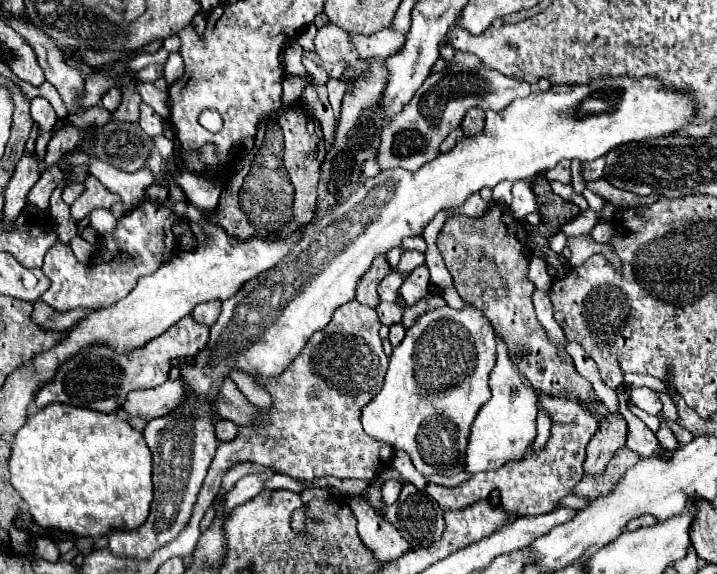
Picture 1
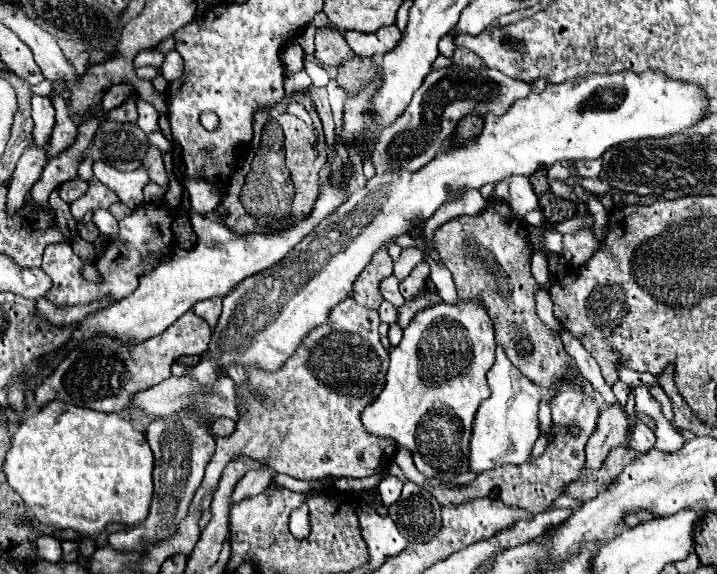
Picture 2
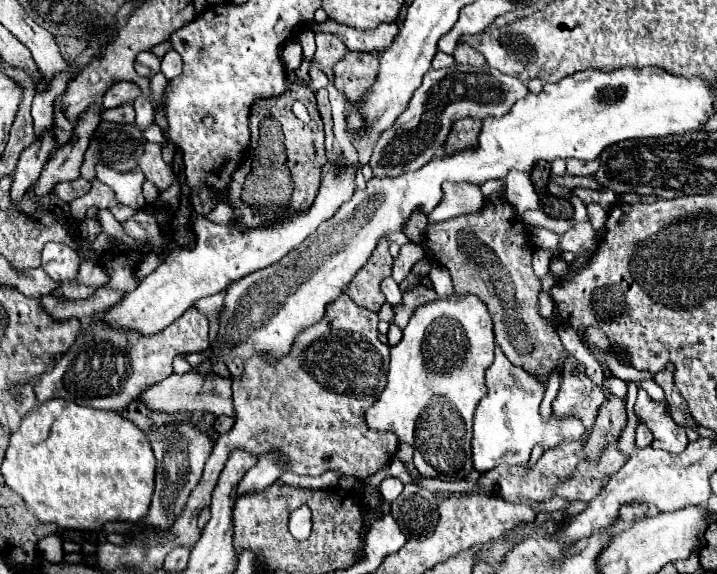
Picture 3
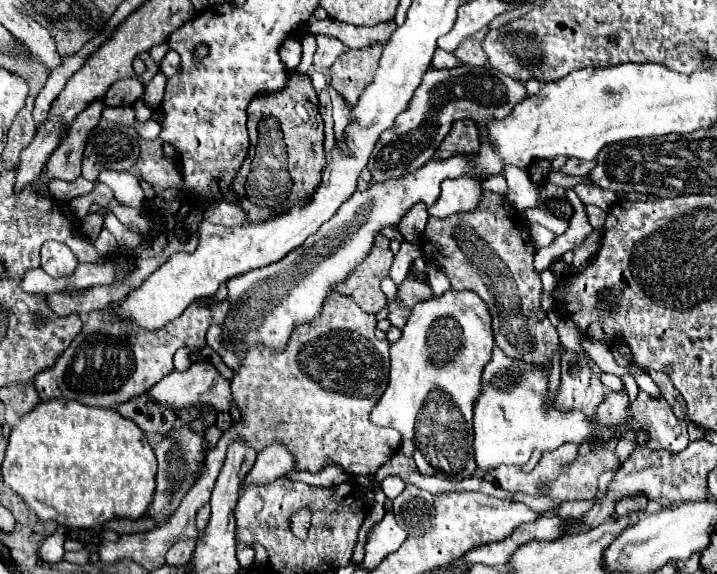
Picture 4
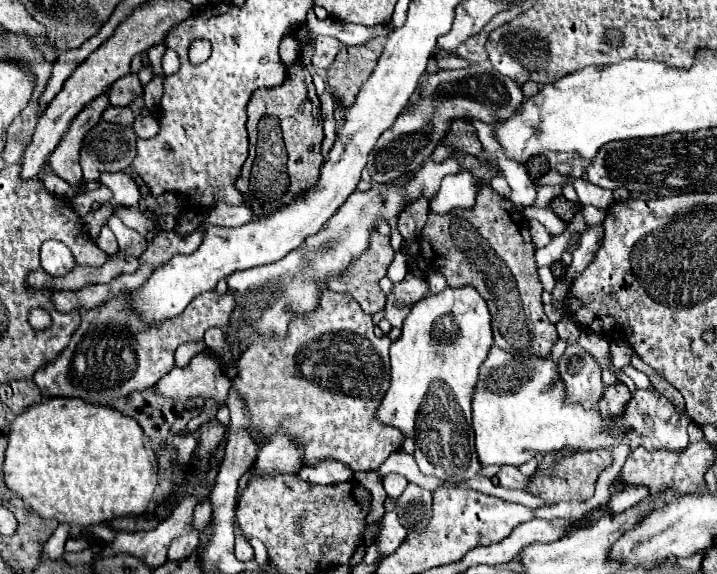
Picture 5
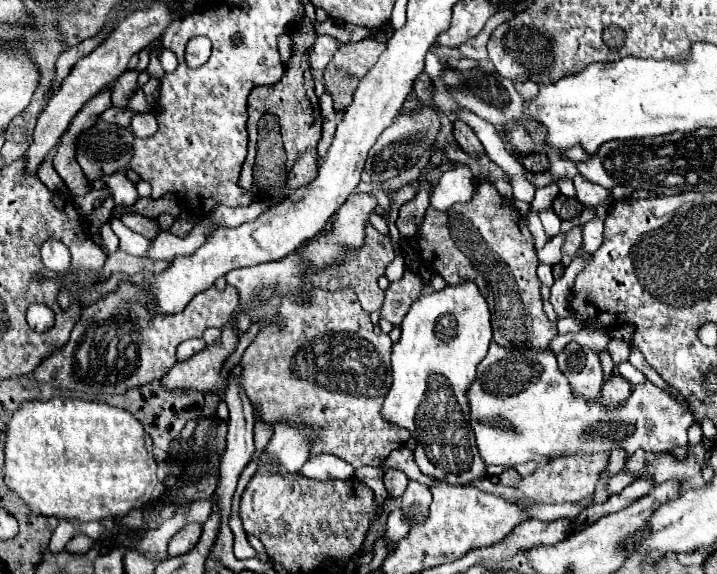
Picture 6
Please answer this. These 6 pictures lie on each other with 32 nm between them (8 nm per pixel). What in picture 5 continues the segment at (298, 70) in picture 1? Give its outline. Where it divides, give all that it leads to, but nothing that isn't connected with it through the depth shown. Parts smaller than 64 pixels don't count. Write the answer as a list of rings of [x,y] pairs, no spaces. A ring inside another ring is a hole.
[[[284,36],[284,40],[280,40],[280,58],[282,58],[282,62],[286,64],[286,66],[290,66],[292,62],[296,62],[294,58],[298,58],[296,54],[298,54],[298,46],[296,46],[298,42],[292,38],[292,36]]]

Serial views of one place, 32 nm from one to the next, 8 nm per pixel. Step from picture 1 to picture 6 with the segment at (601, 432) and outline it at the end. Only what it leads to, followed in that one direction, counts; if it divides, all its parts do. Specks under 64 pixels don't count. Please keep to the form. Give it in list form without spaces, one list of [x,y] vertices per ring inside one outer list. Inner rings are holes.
[[[612,374],[610,378],[604,378],[604,386],[602,386],[602,400],[606,406],[616,406],[618,402],[622,402],[624,398],[628,398],[630,394],[630,382],[626,378],[622,378],[620,374]]]

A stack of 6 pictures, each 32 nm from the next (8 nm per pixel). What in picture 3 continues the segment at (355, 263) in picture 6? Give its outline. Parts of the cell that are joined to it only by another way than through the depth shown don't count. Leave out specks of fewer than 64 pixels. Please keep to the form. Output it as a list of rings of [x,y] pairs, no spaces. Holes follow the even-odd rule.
[[[383,238],[376,246],[376,252],[372,252],[368,264],[356,272],[356,276],[350,280],[348,288],[344,288],[344,294],[348,294],[358,306],[378,312],[382,304],[386,302],[380,282],[382,278],[391,275],[394,259],[389,251],[389,242]]]

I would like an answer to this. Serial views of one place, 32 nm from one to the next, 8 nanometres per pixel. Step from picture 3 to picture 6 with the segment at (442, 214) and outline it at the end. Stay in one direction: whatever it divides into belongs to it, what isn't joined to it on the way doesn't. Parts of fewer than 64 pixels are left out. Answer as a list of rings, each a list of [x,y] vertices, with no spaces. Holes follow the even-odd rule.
[[[454,162],[448,172],[442,172],[438,186],[430,194],[430,204],[436,210],[448,210],[456,202],[470,202],[474,194],[474,178],[466,164]]]

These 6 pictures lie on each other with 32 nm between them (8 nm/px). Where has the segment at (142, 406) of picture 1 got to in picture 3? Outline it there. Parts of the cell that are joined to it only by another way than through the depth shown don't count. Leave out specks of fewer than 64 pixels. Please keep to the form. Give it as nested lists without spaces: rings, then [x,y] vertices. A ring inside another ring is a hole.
[[[192,368],[186,374],[170,374],[164,378],[160,384],[154,384],[148,388],[140,398],[146,402],[150,410],[160,410],[160,412],[180,412],[180,410],[200,410],[200,412],[212,412],[214,416],[226,414],[234,416],[234,404],[232,404],[232,380],[220,378],[218,374],[210,372],[202,376],[196,368]]]

